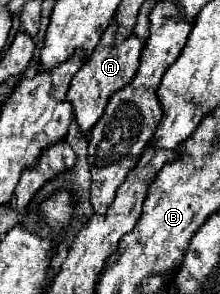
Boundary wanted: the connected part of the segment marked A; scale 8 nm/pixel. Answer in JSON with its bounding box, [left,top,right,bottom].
[66,24,144,134]

